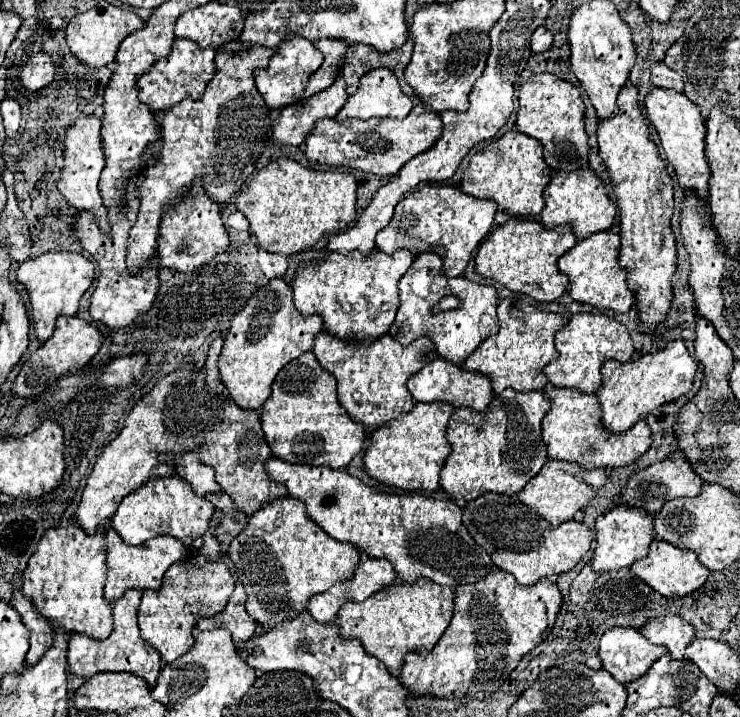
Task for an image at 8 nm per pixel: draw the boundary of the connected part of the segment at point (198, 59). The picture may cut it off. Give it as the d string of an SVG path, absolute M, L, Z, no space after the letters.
M176 38L172 44L172 52L166 58L158 60L150 68L150 72L138 78L138 100L146 104L152 112L166 112L184 98L198 100L204 94L206 84L214 76L214 56L214 48L198 48L198 44L194 44L192 40Z

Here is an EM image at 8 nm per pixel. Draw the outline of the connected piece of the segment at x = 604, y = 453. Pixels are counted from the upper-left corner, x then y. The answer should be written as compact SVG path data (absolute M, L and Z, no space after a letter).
M546 388L546 396L550 400L550 410L542 420L542 440L546 442L548 456L552 460L574 462L586 470L592 468L618 468L628 466L636 458L640 458L652 446L652 434L646 422L638 422L628 432L612 434L602 428L600 418L602 410L598 398L594 394L584 394L568 388Z

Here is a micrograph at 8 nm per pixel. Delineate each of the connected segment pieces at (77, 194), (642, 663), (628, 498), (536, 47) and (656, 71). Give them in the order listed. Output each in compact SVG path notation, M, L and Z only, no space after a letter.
M94 114L92 116L80 116L76 122L72 122L66 128L64 168L62 168L62 176L58 182L58 190L78 210L94 212L102 232L110 234L110 226L106 220L106 208L104 208L100 192L98 192L98 180L100 180L102 168L104 168L104 154L102 154L102 146L100 146L100 118Z
M612 628L600 638L598 656L618 682L626 684L648 672L648 668L666 654L664 646L654 646L636 628Z
M676 450L672 456L668 456L666 460L658 462L658 464L652 464L648 466L646 470L640 470L640 472L634 472L622 492L622 502L630 504L630 506L640 506L642 510L654 514L658 512L664 502L668 500L674 500L678 496L698 496L700 490L702 490L702 478L692 470L688 458Z
M540 26L534 34L532 34L532 52L546 52L552 46L552 34Z
M656 62L656 64L650 68L650 80L652 80L652 84L658 86L658 88L674 88L674 90L678 90L678 92L684 90L682 78L680 78L674 70L670 70L664 62Z

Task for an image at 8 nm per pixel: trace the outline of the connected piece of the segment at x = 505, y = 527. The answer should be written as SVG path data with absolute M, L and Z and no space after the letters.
M482 494L482 498L472 500L464 508L462 520L464 520L468 532L472 534L472 538L490 554L492 562L498 568L514 574L518 584L522 584L522 586L532 586L542 578L558 576L558 574L572 570L592 546L592 530L586 524L570 520L570 522L562 522L560 526L552 526L542 516L538 516L534 510L530 510L528 506L516 502L510 496L502 496L502 494Z

